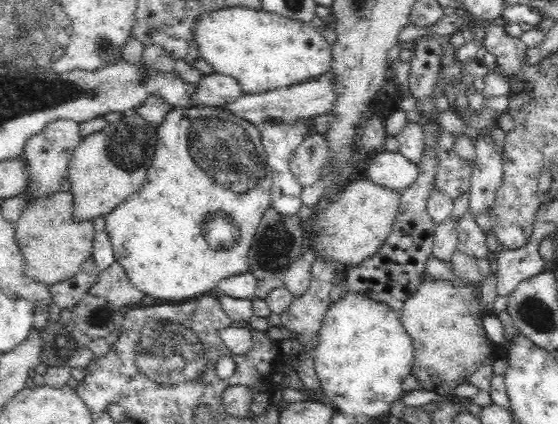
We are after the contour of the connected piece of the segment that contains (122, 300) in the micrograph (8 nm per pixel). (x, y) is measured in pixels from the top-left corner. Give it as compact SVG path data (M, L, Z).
M115 261L106 271L100 273L97 282L91 287L90 294L95 298L105 299L107 304L117 311L143 301L143 293L129 284L124 268Z

